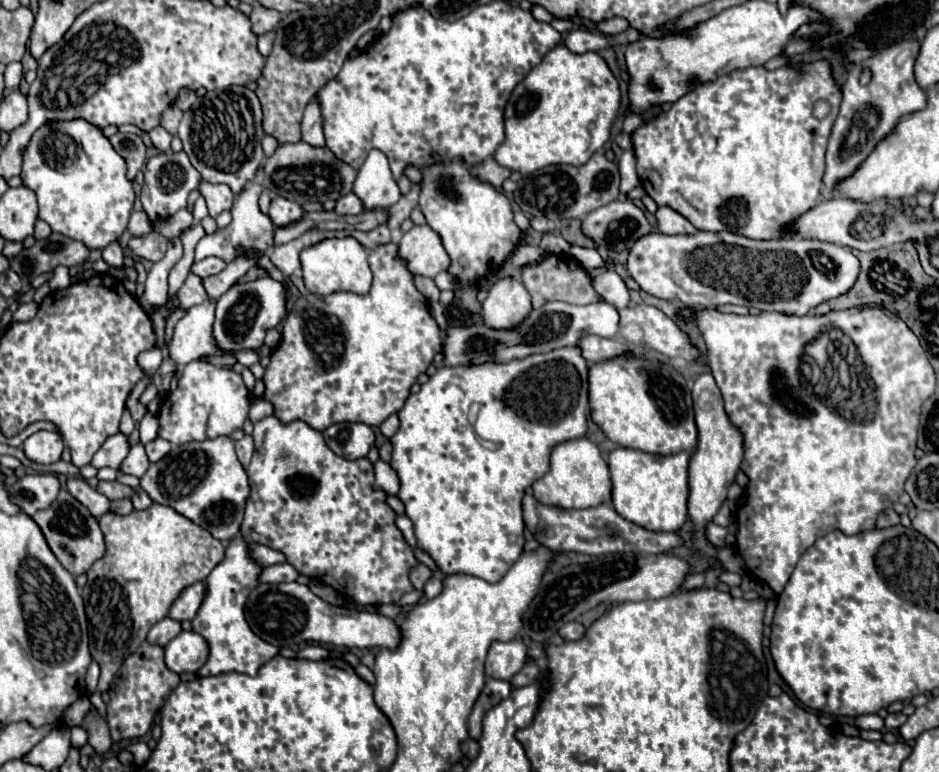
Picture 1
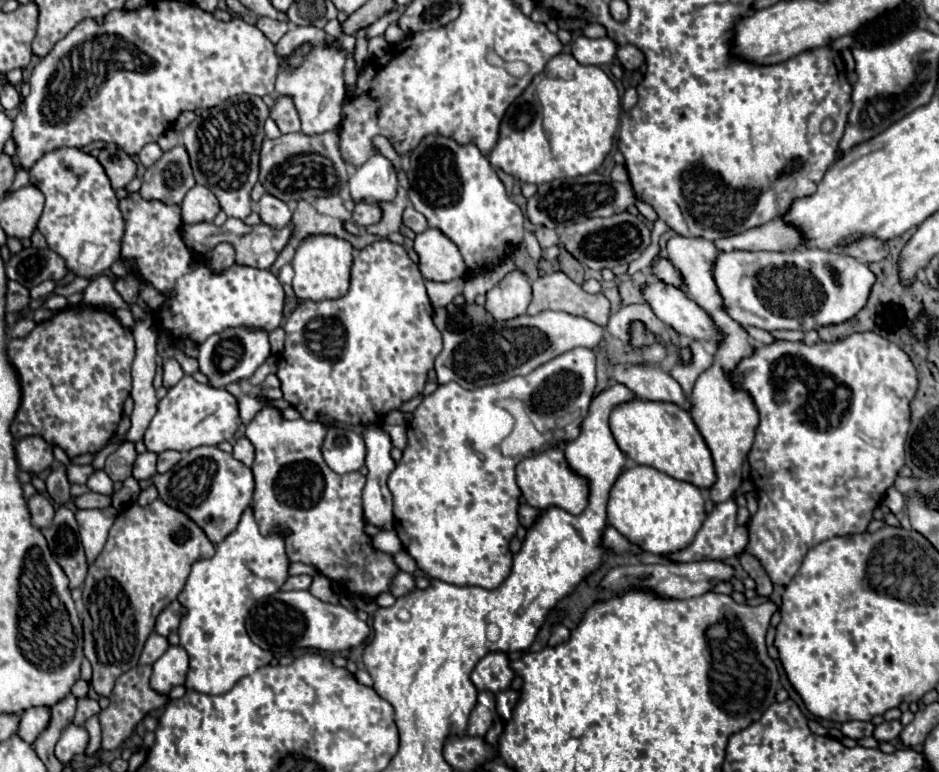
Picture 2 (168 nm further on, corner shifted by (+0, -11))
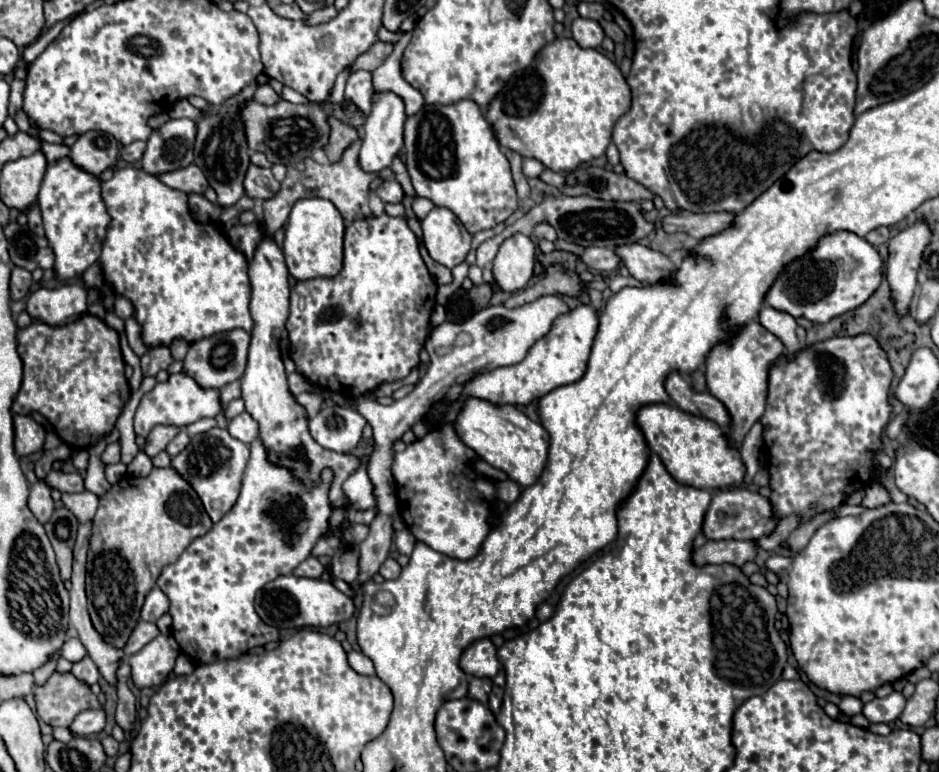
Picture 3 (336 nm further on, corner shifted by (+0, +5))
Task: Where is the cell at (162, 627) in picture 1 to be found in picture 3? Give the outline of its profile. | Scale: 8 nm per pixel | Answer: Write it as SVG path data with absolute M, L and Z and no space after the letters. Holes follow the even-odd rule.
M138 622L138 626L134 628L128 644L124 646L124 656L126 658L134 656L136 652L140 652L140 648L144 648L144 644L152 642L158 634L160 634L160 630L158 630L156 624L152 624L152 622Z

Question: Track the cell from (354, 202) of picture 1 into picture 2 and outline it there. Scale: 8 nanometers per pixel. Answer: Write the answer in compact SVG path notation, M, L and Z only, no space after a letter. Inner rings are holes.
M360 202L356 204L354 212L352 212L352 220L360 226L370 226L370 224L376 224L380 222L382 218L382 210L378 204L370 204L370 202Z

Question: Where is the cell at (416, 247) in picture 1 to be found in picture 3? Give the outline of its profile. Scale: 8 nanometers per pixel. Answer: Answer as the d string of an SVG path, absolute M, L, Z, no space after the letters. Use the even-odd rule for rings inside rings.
M432 208L432 212L420 224L430 256L442 266L454 268L470 252L472 236L464 228L460 234L460 222L448 208Z

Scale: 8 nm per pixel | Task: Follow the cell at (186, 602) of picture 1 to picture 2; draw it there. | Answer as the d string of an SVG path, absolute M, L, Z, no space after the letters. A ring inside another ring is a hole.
M170 602L156 618L156 624L154 624L154 632L160 634L160 636L168 636L170 632L174 632L180 624L180 604Z

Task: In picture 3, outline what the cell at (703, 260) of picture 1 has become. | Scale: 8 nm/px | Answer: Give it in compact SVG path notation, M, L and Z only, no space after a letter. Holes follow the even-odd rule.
M838 230L822 236L812 250L786 264L768 290L764 302L794 318L804 316L822 324L864 304L878 288L880 280L882 258L876 248L852 232Z

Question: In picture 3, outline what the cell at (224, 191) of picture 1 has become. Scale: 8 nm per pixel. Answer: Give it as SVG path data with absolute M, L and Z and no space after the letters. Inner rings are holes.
M190 164L188 168L180 168L176 172L162 174L160 180L164 184L168 184L170 188L176 188L176 190L186 192L186 194L204 194L208 188L208 180L196 164Z

